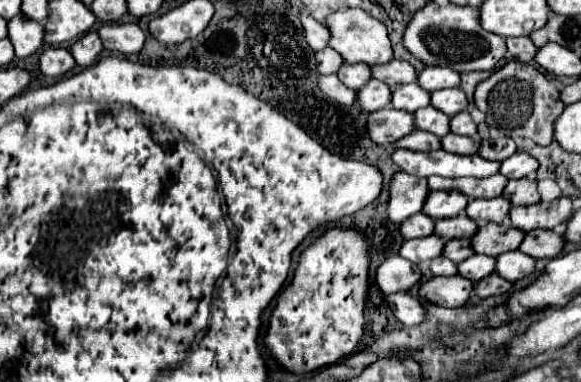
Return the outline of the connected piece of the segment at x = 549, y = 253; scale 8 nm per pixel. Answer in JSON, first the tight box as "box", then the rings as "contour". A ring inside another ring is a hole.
{"box":[519,231,563,259],"contour":[[[529,231],[525,233],[523,243],[519,245],[519,251],[533,259],[553,259],[561,255],[563,251],[563,235],[555,231]]]}

